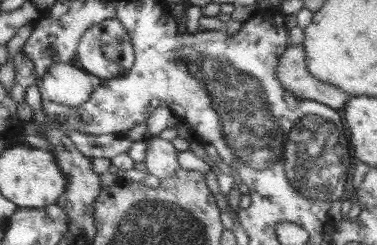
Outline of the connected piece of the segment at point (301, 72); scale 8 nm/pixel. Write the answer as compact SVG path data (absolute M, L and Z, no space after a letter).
M301 44L287 47L283 56L279 57L275 75L283 91L289 91L297 99L310 99L342 111L350 97L349 94L345 95L345 91L315 79L307 71L305 51Z

